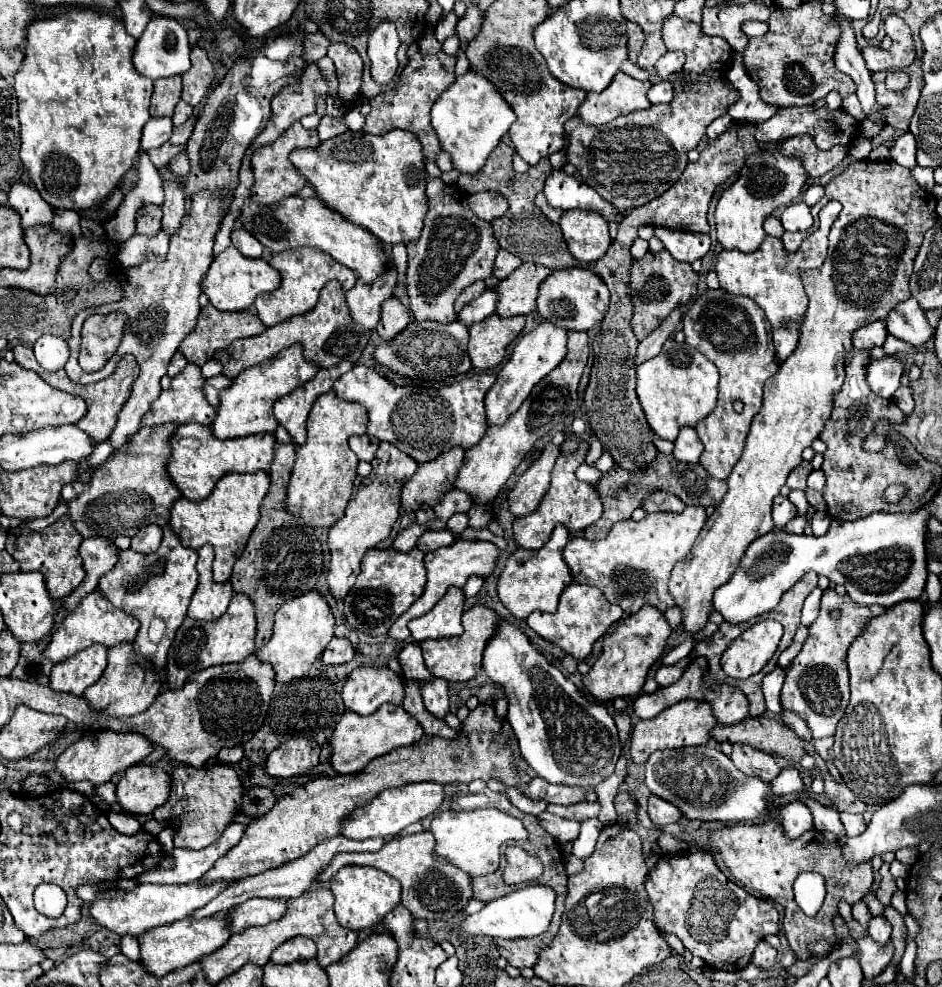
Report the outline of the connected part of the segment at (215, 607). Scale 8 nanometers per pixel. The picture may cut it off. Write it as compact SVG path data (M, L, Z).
M209 544L197 550L197 572L199 572L199 586L189 604L189 616L193 620L217 620L225 614L229 600L233 596L233 588L229 582L217 582L211 574L213 562L213 548Z

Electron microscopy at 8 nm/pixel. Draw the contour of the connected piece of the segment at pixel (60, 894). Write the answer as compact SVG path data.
M39 884L35 888L35 908L41 914L57 918L63 914L65 906L67 906L65 892L57 884Z

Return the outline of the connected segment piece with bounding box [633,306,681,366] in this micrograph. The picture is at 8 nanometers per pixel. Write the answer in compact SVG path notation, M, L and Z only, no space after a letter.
M679 306L677 310L673 310L673 314L671 314L671 318L667 318L667 322L663 322L663 324L661 324L655 332L651 332L643 342L639 342L637 354L635 354L635 358L633 358L633 364L635 364L635 366L639 366L639 364L643 364L645 360L649 360L649 358L653 358L655 354L659 354L663 342L665 342L665 340L669 338L669 334L677 328L679 318L681 318L681 306Z

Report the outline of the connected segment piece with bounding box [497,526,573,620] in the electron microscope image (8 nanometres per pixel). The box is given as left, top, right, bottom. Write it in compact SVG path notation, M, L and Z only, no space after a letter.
M557 526L549 538L549 542L539 548L539 550L523 550L517 548L505 564L505 570L499 576L497 582L497 590L499 590L499 600L503 602L503 606L521 620L527 620L527 616L535 610L543 610L543 612L555 612L557 610L557 600L559 594L563 592L563 588L567 584L573 582L569 568L563 562L561 550L567 544L569 534L567 530L563 530L563 526Z

